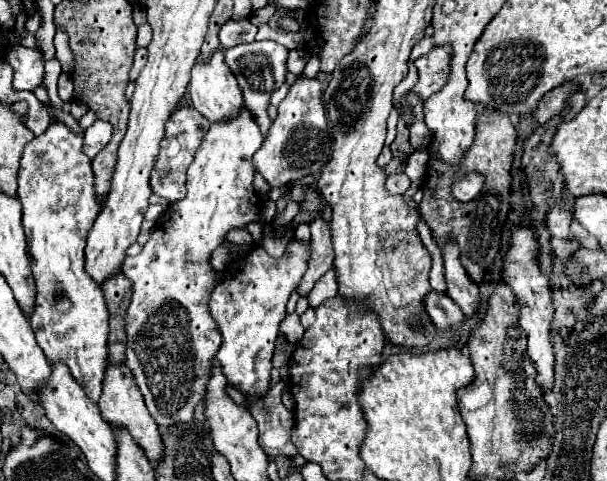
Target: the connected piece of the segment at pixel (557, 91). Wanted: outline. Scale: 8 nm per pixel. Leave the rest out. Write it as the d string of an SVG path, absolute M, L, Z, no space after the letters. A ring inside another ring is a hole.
M563 83L563 85L559 85L559 87L555 87L555 89L551 89L545 97L541 97L541 101L539 101L539 105L537 105L537 111L533 113L533 119L539 123L539 125L543 125L545 121L549 121L551 117L555 117L565 105L565 101L569 99L569 95L577 89L579 85L577 83Z

